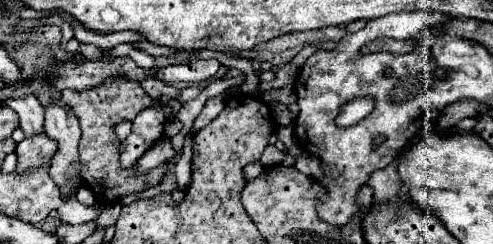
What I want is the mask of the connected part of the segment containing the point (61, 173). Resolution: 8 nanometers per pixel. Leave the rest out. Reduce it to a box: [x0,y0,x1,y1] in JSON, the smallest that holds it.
[38,88,82,200]

